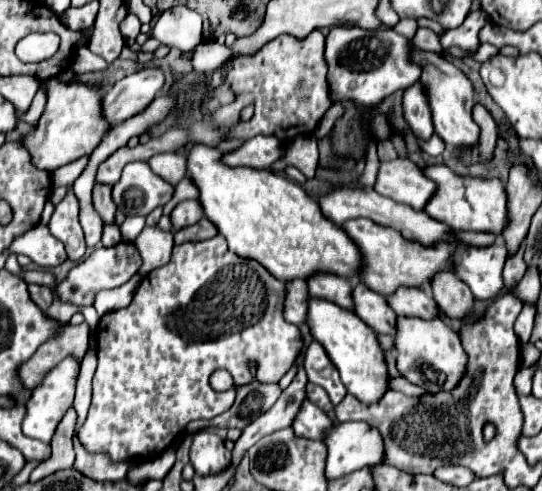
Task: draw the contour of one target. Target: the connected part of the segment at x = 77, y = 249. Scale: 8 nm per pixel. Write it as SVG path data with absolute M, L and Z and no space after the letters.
M70 186L64 200L56 206L56 210L50 202L46 202L44 212L42 212L42 224L50 222L52 236L64 242L70 260L80 260L86 252L86 242L84 242L80 220L78 220L78 210L80 210L80 204L74 196L74 188Z

